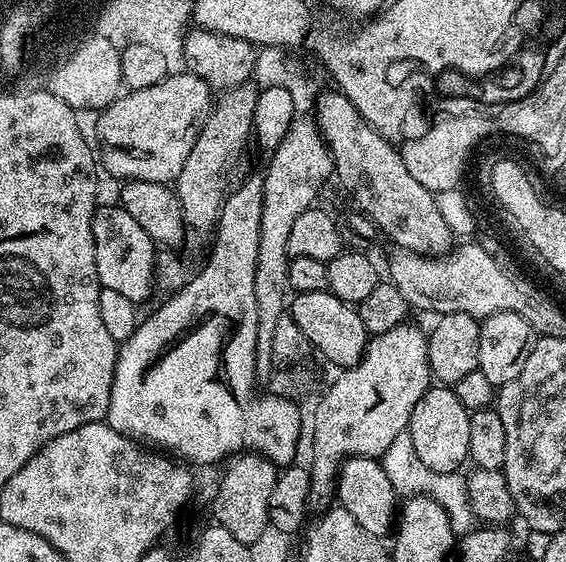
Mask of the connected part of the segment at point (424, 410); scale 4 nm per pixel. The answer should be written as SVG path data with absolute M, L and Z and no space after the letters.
M432 386L427 393L413 406L413 418L409 418L407 433L413 438L413 450L417 450L417 458L429 466L429 470L437 470L437 474L459 472L462 464L469 460L469 418L471 413L461 406L454 387Z

